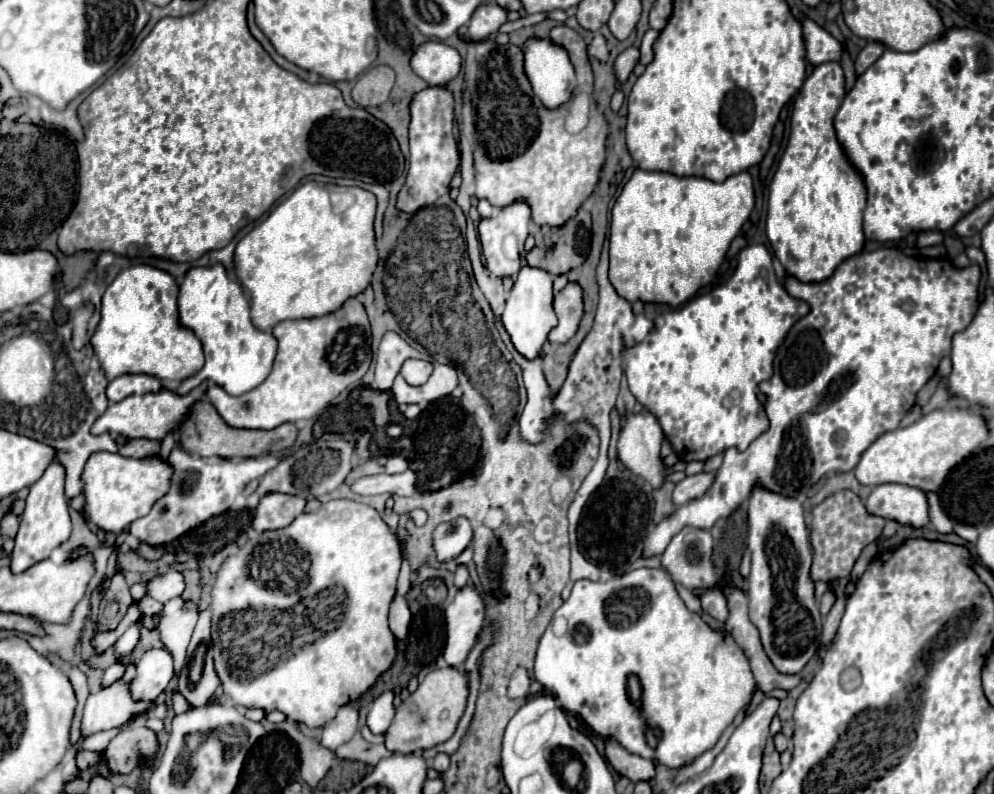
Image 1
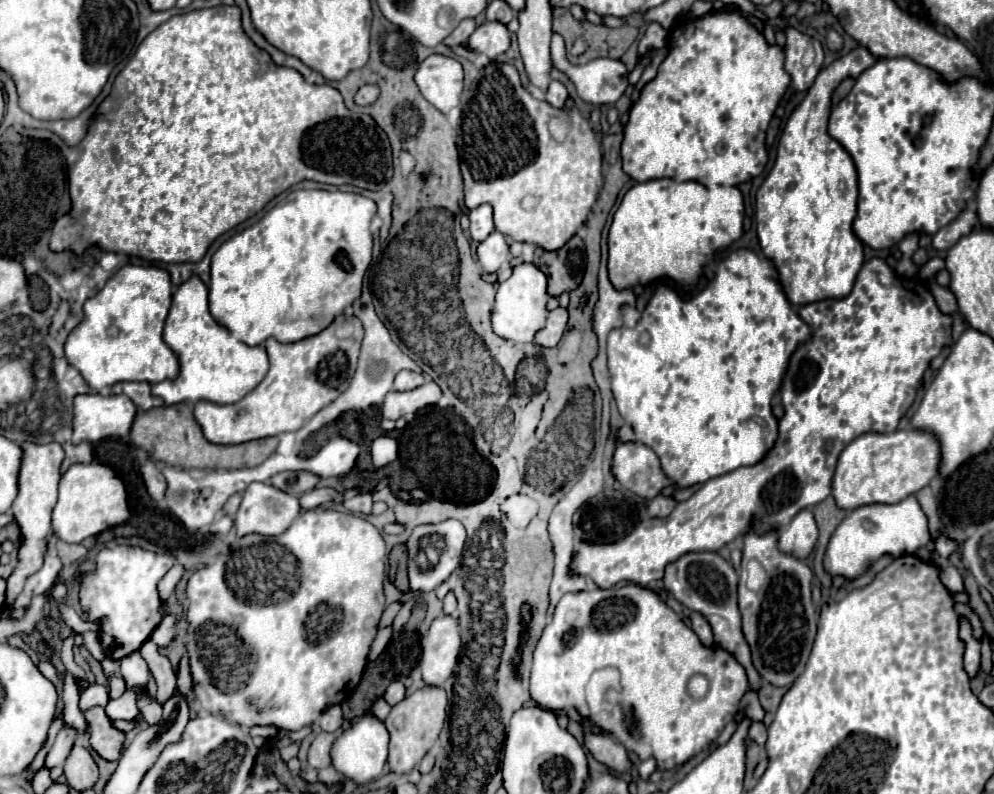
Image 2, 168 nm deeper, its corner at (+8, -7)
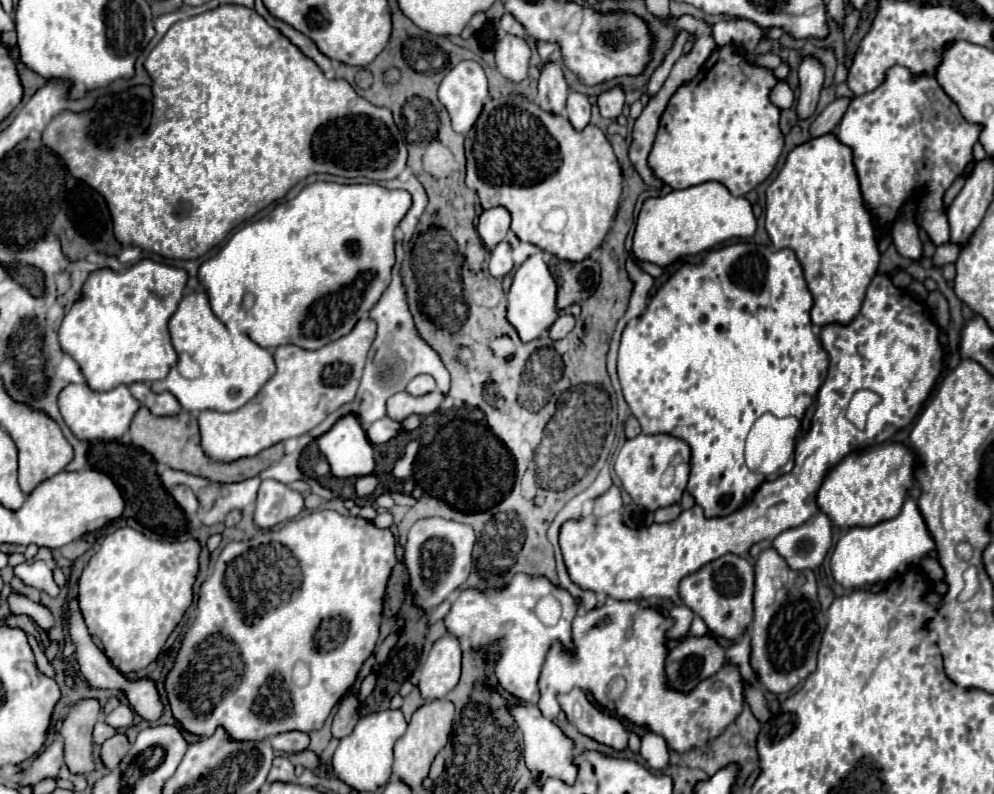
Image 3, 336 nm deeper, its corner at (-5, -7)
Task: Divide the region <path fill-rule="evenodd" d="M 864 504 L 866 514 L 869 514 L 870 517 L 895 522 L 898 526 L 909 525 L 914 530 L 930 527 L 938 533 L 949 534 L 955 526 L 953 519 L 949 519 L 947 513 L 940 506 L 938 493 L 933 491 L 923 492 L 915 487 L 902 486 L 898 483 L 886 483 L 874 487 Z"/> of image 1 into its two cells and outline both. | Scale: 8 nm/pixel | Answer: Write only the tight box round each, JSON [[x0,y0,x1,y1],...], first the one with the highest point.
[[864,483,929,529],[925,492,955,534]]

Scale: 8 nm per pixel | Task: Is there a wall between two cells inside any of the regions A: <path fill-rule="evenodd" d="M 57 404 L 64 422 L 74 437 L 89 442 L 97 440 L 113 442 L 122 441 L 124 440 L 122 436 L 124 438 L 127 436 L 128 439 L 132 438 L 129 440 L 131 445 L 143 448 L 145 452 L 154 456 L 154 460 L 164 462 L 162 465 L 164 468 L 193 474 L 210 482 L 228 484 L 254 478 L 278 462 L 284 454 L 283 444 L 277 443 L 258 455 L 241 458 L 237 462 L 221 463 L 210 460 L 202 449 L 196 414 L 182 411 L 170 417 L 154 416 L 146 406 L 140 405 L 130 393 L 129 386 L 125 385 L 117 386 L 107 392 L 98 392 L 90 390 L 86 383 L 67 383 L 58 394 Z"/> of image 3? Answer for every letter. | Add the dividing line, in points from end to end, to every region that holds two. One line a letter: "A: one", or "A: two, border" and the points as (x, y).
A: two, border (141, 405), (128, 426), (127, 435)

